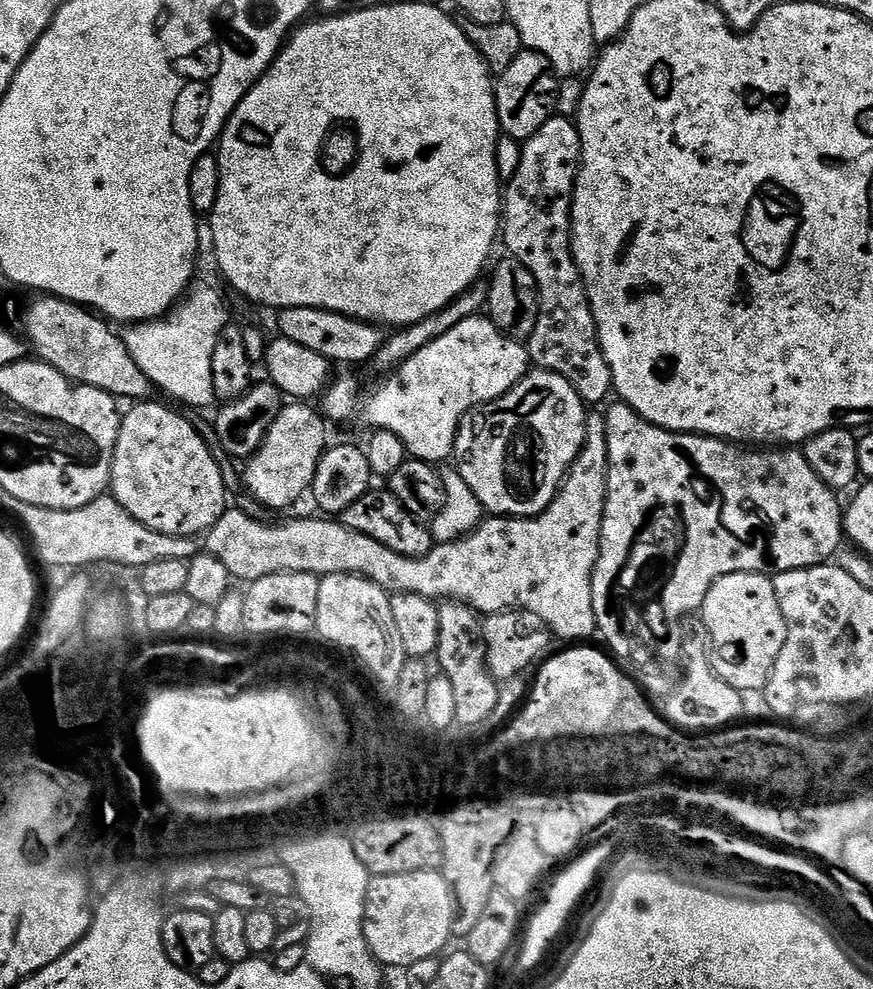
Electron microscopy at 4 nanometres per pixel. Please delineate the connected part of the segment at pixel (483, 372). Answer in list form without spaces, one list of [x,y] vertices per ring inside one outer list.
[[[483,315],[471,316],[466,318],[466,322],[458,322],[458,326],[454,326],[454,330],[449,330],[447,334],[442,334],[442,338],[434,338],[434,342],[430,342],[430,346],[422,346],[422,350],[418,350],[418,354],[414,354],[405,364],[401,364],[399,368],[391,373],[392,376],[385,384],[380,384],[376,388],[376,393],[368,400],[368,405],[364,408],[364,416],[368,419],[368,424],[372,430],[380,429],[389,431],[390,434],[396,434],[401,442],[404,443],[405,450],[409,457],[425,460],[426,463],[436,466],[439,460],[444,460],[453,455],[456,451],[456,432],[460,428],[460,419],[473,408],[480,407],[481,404],[490,404],[492,401],[502,398],[511,388],[514,387],[523,376],[527,376],[530,371],[530,361],[528,358],[528,349],[519,340],[512,340],[504,333],[496,329],[495,324]]]

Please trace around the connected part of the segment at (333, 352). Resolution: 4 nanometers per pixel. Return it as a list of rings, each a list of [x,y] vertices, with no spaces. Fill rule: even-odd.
[[[281,308],[277,316],[280,317],[276,324],[280,327],[279,335],[283,339],[298,342],[298,346],[306,346],[306,350],[314,350],[314,354],[322,354],[322,358],[331,360],[336,366],[375,361],[386,339],[383,327],[321,308]]]

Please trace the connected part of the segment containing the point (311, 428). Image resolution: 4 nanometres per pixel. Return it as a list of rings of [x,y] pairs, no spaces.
[[[292,402],[285,406],[278,414],[278,418],[274,418],[274,426],[270,426],[260,449],[247,461],[248,469],[243,469],[242,484],[245,489],[248,487],[247,495],[255,500],[261,509],[288,508],[295,500],[306,496],[311,489],[314,474],[318,470],[318,462],[324,457],[330,444],[327,428],[329,425],[325,417],[317,409],[316,413],[312,407],[313,405],[308,402]]]

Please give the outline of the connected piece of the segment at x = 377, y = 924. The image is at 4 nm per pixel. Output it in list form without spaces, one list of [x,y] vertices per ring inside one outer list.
[[[439,871],[403,872],[369,879],[364,899],[364,937],[377,964],[385,969],[403,970],[414,966],[414,962],[422,962],[422,958],[440,956],[449,947],[448,940],[453,939],[452,923],[455,920],[456,902],[446,878]]]

